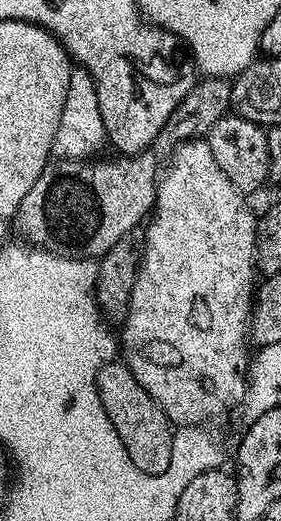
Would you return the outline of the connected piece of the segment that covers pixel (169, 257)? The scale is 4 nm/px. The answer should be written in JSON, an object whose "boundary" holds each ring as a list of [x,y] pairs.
{"boundary":[[[208,140],[184,141],[169,158],[160,174],[157,183],[157,201],[153,205],[153,212],[143,229],[141,266],[137,269],[129,310],[119,329],[119,353],[123,358],[123,364],[131,371],[131,375],[135,375],[135,379],[139,379],[143,391],[147,391],[147,395],[151,395],[151,399],[155,399],[155,403],[165,412],[170,422],[177,427],[204,426],[209,423],[205,421],[213,421],[216,417],[223,416],[232,405],[240,406],[245,395],[251,360],[251,345],[247,338],[249,315],[253,311],[255,296],[253,273],[255,274],[255,258],[257,256],[257,217],[249,210],[249,205],[245,201],[248,201],[246,194],[240,193],[231,183],[231,179],[227,179],[227,175],[223,175],[219,163],[215,163],[215,155],[211,155]]]}

